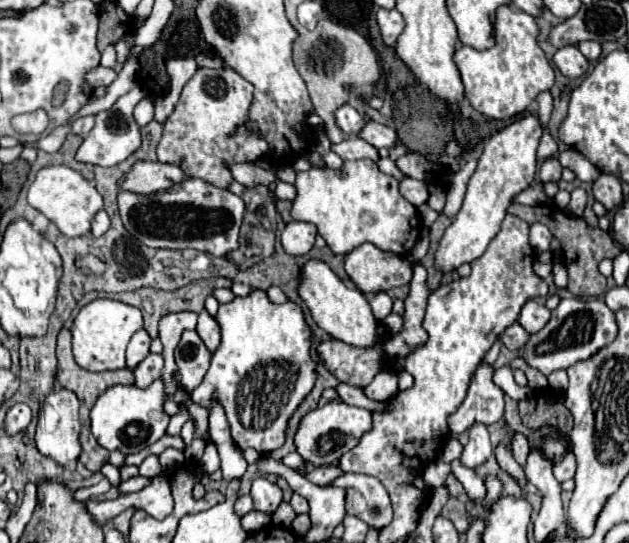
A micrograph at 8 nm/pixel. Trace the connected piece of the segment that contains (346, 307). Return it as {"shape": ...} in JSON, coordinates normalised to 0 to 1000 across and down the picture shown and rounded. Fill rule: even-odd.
{"shape":[[[507,479],[485,483],[475,541],[485,552],[485,560],[491,564],[491,575],[498,582],[498,589],[517,611],[523,611],[529,622],[536,622],[548,634],[568,637],[568,641],[593,641],[599,634],[599,597],[603,593],[596,589],[583,549],[571,534],[552,530],[526,501],[526,494],[517,483],[507,483]]]}

